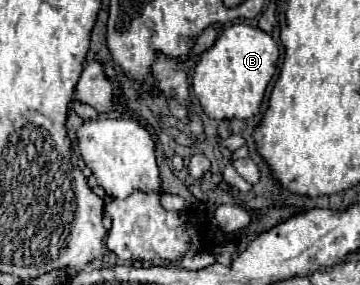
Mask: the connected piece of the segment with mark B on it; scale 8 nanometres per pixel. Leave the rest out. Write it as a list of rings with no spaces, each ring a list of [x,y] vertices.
[[[234,23],[226,27],[216,43],[202,53],[194,75],[192,89],[204,113],[214,121],[242,119],[248,121],[258,115],[266,87],[276,71],[280,51],[276,41],[258,27]]]

